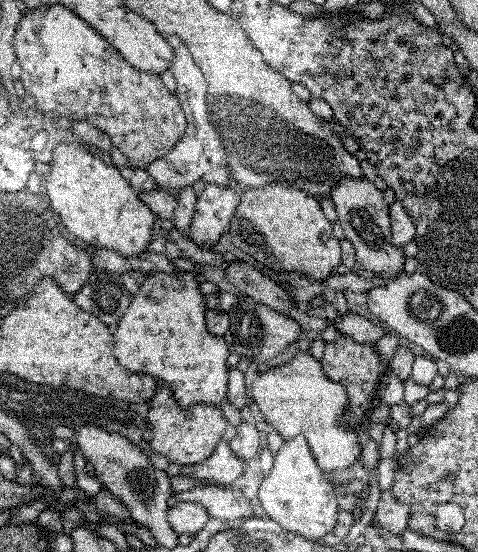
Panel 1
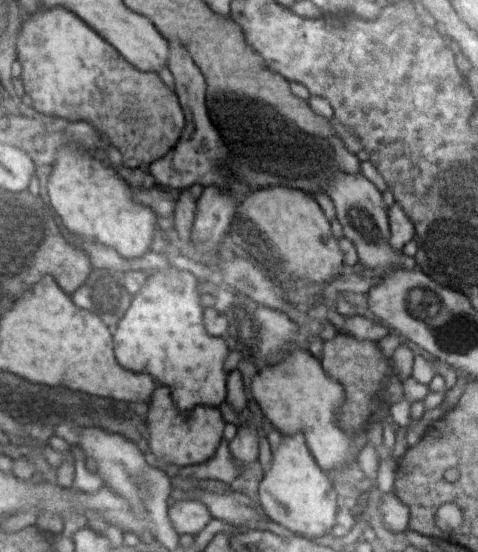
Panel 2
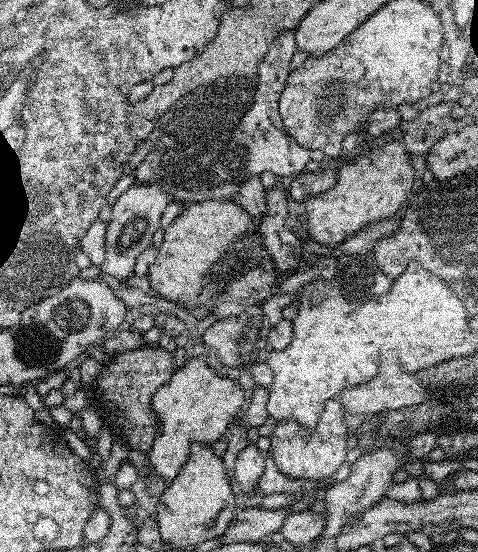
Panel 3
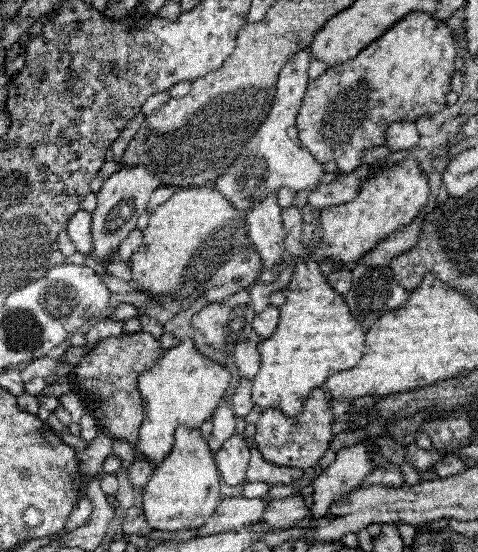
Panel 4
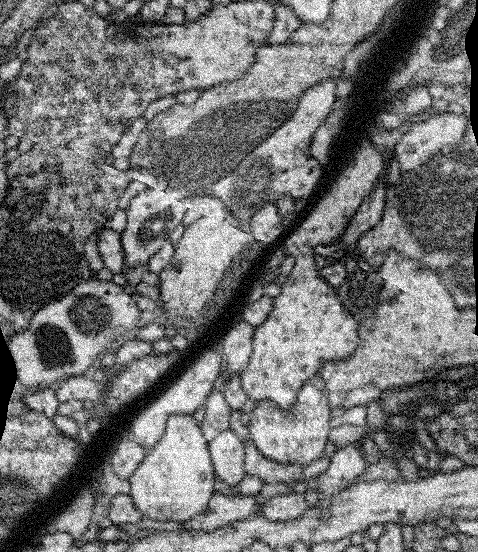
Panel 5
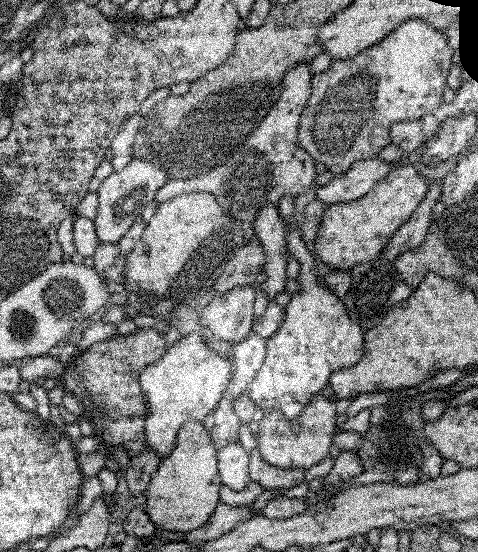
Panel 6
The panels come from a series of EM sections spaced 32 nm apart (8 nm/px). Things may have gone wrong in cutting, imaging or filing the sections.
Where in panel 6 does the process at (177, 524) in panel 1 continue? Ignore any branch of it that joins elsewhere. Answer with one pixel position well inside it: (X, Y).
(281, 508)

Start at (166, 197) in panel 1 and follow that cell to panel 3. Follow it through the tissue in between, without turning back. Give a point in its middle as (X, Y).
(307, 184)

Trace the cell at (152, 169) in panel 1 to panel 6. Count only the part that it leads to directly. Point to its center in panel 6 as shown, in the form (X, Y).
(271, 165)

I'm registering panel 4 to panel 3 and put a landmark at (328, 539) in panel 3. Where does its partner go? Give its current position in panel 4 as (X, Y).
(312, 526)

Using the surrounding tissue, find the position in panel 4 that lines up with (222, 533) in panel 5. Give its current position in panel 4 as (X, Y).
(225, 539)

